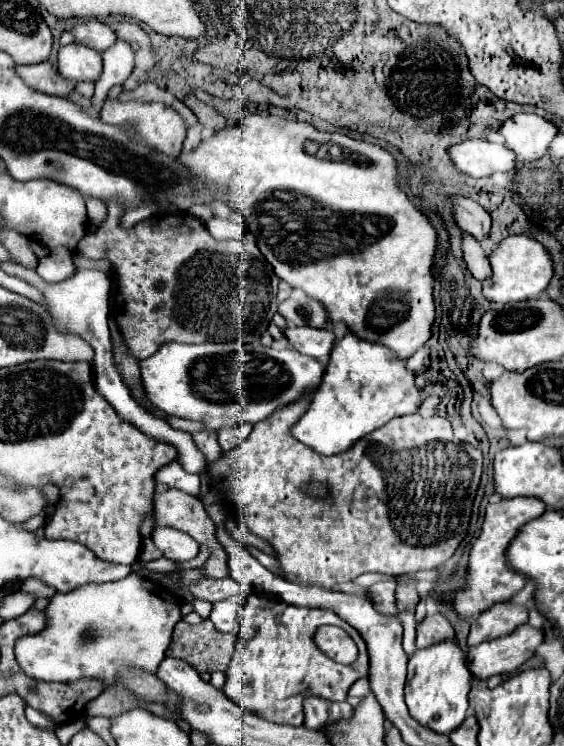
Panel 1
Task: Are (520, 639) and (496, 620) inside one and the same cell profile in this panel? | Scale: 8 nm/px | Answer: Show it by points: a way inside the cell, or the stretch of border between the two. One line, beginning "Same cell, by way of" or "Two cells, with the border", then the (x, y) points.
Two cells, with the border (468, 647), (475, 647), (483, 642), (512, 634), (519, 626), (527, 623)

